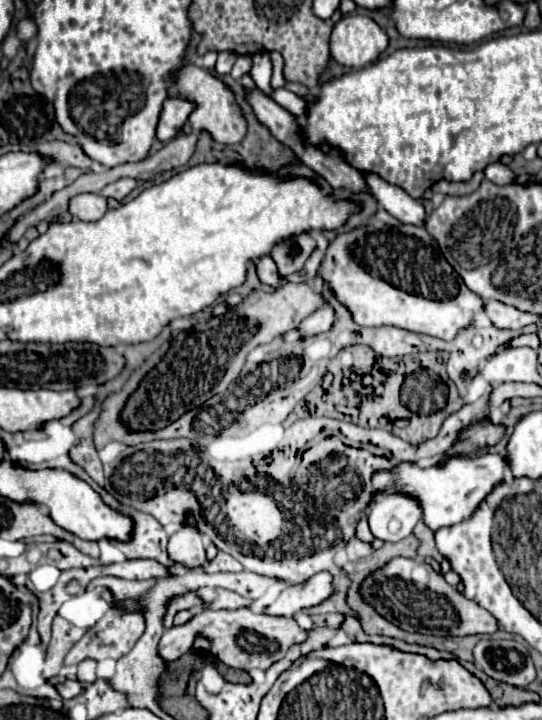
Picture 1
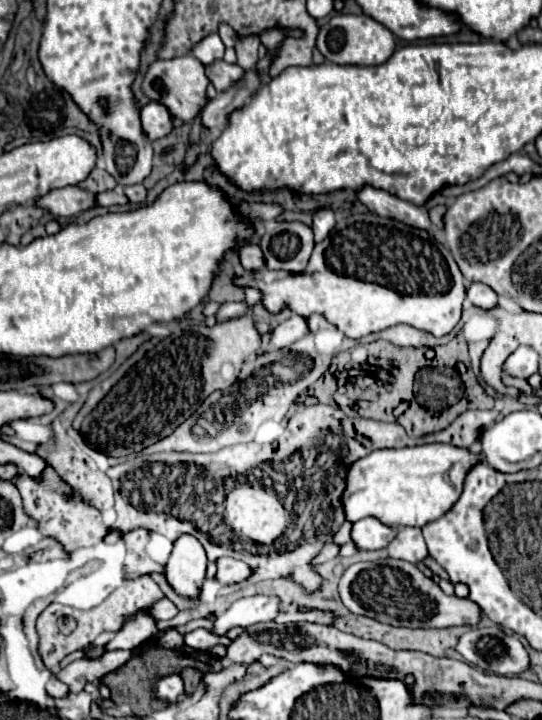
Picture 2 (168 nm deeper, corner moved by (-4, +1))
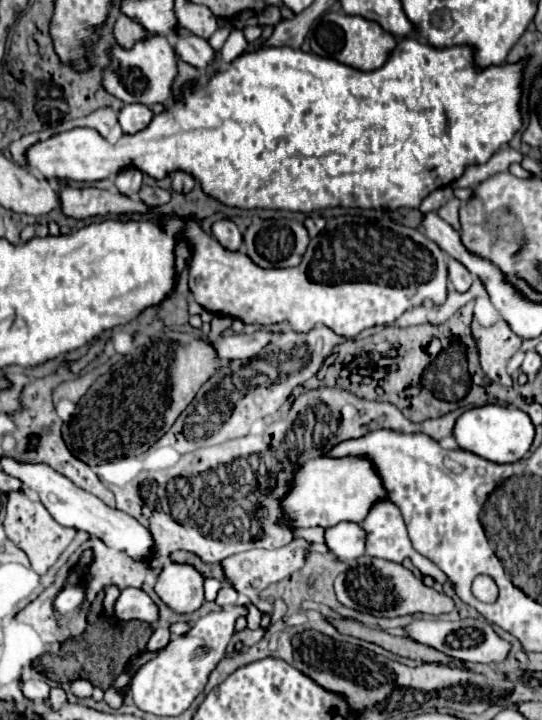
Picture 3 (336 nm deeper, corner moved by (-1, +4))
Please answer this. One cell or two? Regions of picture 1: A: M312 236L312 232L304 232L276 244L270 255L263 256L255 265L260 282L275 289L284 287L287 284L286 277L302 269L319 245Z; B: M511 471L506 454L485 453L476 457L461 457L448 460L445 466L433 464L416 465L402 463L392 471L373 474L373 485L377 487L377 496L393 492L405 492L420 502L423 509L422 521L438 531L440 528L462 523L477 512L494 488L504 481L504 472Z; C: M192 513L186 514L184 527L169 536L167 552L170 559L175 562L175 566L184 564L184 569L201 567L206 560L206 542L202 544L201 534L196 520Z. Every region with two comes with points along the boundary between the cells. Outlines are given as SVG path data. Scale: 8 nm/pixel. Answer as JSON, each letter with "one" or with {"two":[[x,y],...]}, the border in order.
{"A":{"two":[[268,255],[276,265],[277,271],[285,279]]},"B":"one","C":"one"}

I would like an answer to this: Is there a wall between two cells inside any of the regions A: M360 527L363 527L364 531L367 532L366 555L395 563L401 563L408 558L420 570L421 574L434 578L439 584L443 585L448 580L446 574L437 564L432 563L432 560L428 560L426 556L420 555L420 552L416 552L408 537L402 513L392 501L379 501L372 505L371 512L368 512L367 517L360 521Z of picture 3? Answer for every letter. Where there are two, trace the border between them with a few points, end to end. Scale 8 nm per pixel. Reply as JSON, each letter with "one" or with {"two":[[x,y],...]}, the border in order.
{"A":"one"}

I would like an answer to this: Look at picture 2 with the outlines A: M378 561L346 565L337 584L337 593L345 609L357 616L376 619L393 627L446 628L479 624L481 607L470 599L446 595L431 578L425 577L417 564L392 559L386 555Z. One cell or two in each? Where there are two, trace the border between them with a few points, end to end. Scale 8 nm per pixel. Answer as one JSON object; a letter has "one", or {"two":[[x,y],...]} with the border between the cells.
{"A":"one"}

